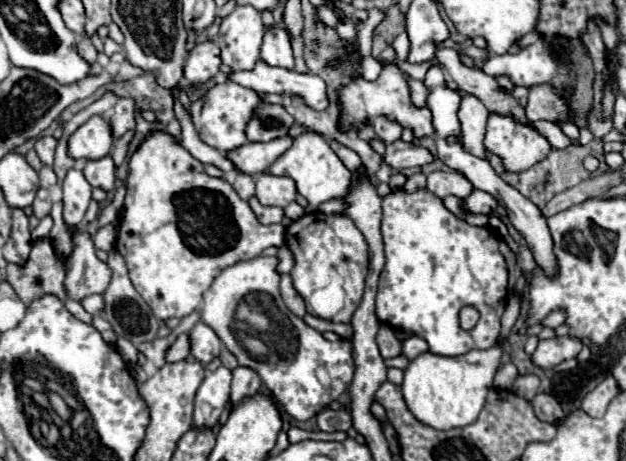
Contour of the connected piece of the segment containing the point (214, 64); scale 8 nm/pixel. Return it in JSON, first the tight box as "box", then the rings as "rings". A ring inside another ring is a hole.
{"box":[185,41,221,85],"rings":[[[205,41],[195,45],[185,61],[185,79],[193,85],[209,81],[221,69],[221,55],[215,41]]]}

